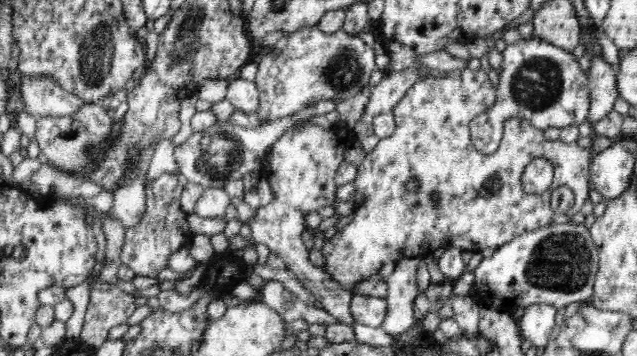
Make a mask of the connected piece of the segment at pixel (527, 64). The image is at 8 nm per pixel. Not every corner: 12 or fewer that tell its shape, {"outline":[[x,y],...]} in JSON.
{"outline":[[537,35],[507,45],[495,103],[470,121],[496,152],[504,125],[588,120],[589,78]]}

